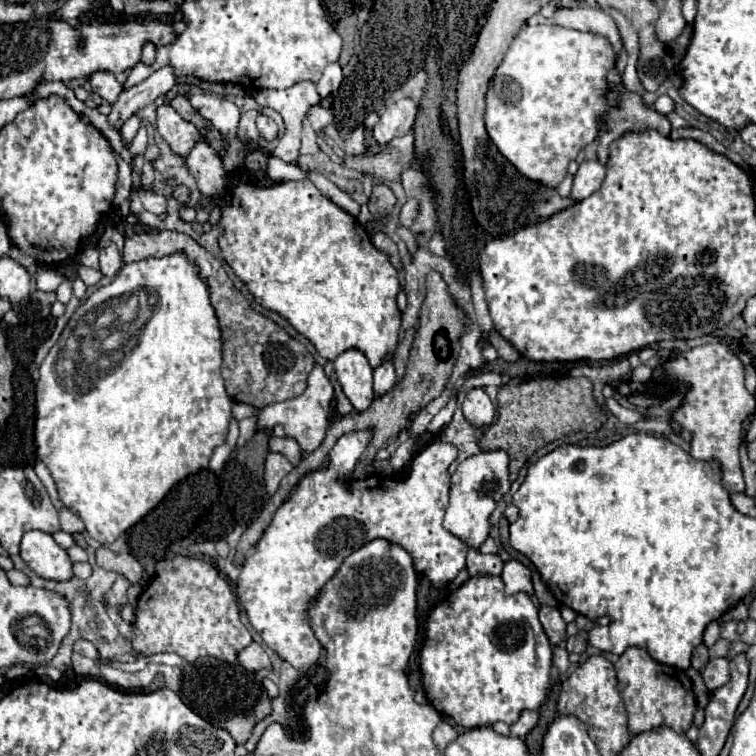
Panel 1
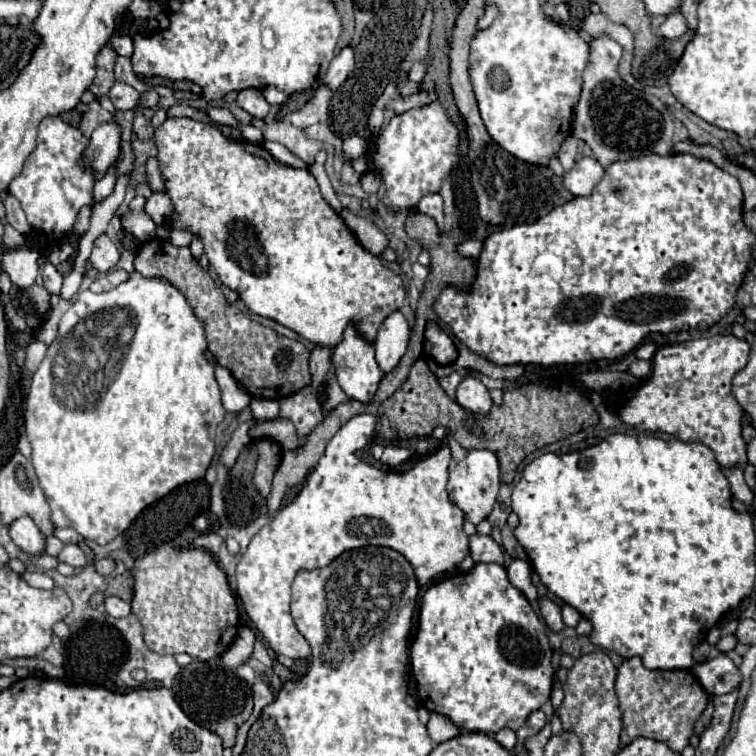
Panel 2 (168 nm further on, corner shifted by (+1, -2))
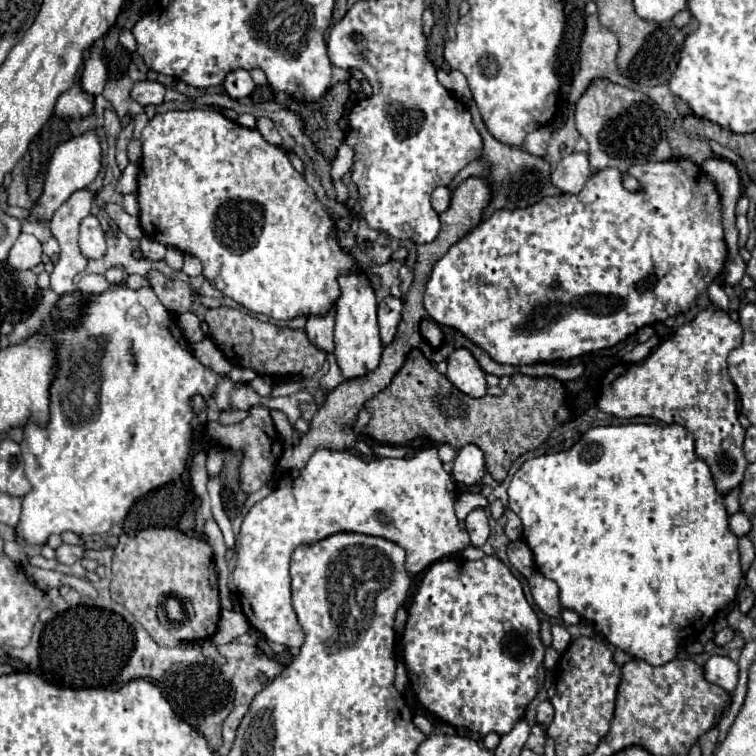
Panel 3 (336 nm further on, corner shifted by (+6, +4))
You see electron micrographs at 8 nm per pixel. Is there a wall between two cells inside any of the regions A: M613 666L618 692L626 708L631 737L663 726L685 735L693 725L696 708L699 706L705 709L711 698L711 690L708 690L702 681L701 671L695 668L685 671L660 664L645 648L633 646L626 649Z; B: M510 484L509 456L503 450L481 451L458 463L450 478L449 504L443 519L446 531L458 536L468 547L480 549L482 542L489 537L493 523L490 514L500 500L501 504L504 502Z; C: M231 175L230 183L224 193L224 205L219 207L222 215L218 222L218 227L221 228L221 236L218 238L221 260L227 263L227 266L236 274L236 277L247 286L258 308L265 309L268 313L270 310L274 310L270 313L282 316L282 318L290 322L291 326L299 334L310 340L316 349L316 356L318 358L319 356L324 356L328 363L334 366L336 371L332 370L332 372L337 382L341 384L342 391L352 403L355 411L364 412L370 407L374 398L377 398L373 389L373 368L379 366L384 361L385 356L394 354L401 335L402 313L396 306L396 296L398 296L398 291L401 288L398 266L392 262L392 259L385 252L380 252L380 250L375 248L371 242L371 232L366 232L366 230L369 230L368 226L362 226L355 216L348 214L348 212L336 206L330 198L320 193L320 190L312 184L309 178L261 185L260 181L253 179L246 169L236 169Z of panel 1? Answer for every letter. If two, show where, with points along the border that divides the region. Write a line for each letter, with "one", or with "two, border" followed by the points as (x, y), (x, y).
A: two, border (687, 671), (686, 675), (691, 682), (697, 706)
B: one
C: two, border (331, 363), (344, 350), (356, 347), (368, 360), (372, 369)

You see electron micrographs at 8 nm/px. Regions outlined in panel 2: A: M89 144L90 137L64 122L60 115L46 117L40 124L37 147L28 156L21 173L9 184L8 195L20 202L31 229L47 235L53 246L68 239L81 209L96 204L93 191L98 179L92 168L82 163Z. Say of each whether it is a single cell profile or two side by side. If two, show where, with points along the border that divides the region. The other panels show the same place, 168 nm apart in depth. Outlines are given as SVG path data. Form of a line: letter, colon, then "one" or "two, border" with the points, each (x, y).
A: one

